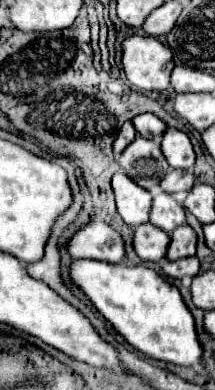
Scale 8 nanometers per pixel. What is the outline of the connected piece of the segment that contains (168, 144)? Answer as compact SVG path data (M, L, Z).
M168 128L164 132L162 152L172 168L190 170L196 162L196 154L194 154L194 146L192 146L190 138L176 128Z

